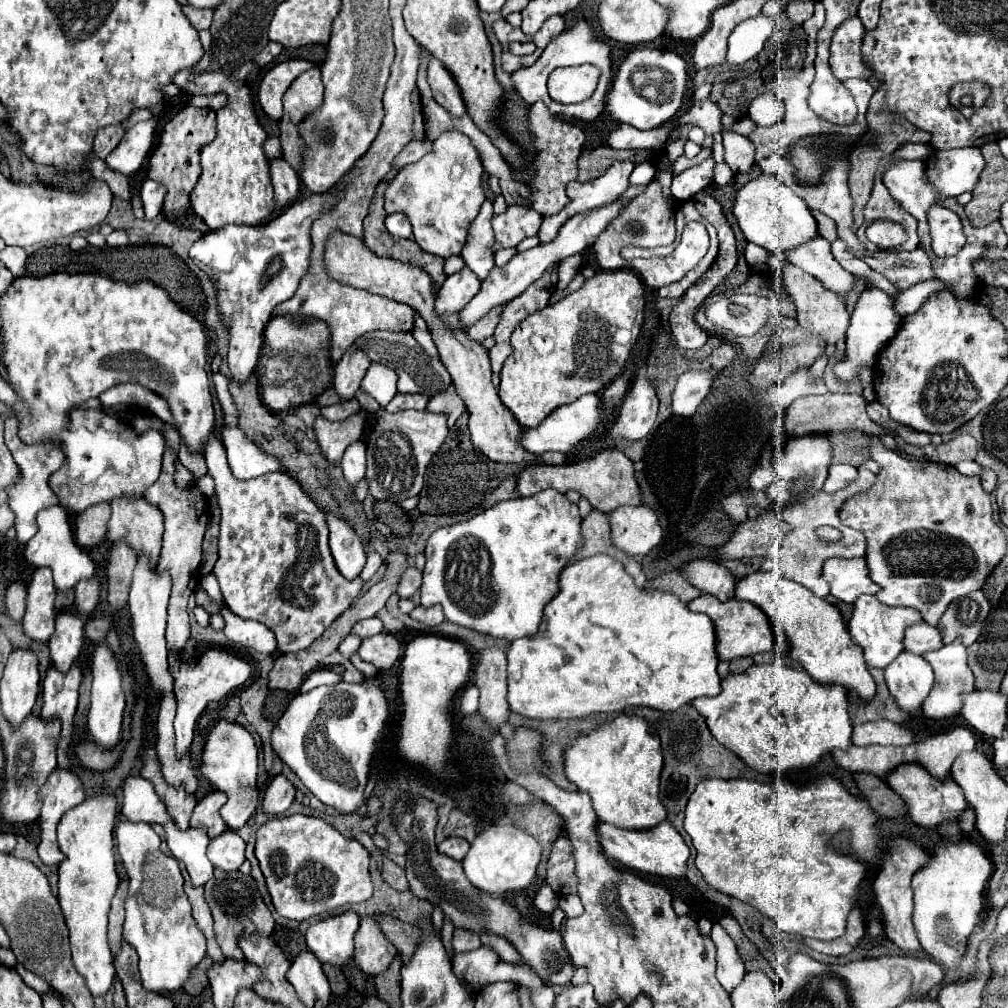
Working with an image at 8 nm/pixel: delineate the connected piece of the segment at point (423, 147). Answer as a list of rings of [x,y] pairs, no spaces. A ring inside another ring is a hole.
[[[425,138],[425,140],[413,140],[413,142],[409,142],[409,144],[403,148],[403,152],[395,158],[393,166],[403,168],[403,166],[407,166],[407,164],[417,162],[423,154],[429,154],[429,152],[431,152],[431,146],[433,146],[433,142],[427,140],[427,138]]]

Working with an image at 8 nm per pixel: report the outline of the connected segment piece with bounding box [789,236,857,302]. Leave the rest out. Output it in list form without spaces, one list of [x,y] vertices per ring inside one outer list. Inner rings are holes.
[[[817,236],[815,240],[795,248],[795,252],[789,254],[789,262],[799,266],[803,272],[815,276],[817,280],[821,280],[821,284],[825,288],[843,296],[845,302],[847,302],[847,294],[851,292],[851,288],[857,282],[857,278],[851,272],[847,272],[833,258],[831,244],[821,236]]]

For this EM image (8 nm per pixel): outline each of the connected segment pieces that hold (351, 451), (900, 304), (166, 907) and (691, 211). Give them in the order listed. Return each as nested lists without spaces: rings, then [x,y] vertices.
[[[353,442],[353,444],[349,444],[349,448],[343,454],[341,470],[351,488],[355,488],[355,484],[365,476],[365,468],[367,468],[365,450],[367,450],[365,442]]]
[[[927,280],[927,282],[915,284],[913,288],[899,292],[899,296],[895,298],[895,310],[903,316],[917,312],[921,308],[923,300],[927,300],[927,296],[931,296],[935,292],[943,292],[943,290],[951,290],[951,288],[947,288],[947,284],[943,284],[941,280]]]
[[[121,820],[115,828],[117,834],[117,848],[119,856],[125,864],[125,870],[129,874],[129,896],[125,900],[125,924],[123,924],[123,938],[137,950],[139,954],[139,972],[143,988],[151,992],[175,992],[179,990],[185,980],[189,978],[189,972],[201,962],[205,956],[205,936],[199,932],[193,916],[191,916],[191,904],[187,900],[187,894],[183,892],[183,876],[179,870],[179,862],[165,852],[161,852],[161,838],[155,834],[155,830],[145,822],[129,822]]]
[[[687,200],[687,202],[679,204],[677,214],[675,214],[675,220],[677,220],[677,230],[683,230],[683,226],[685,226],[687,222],[691,222],[691,220],[703,222],[703,216],[699,216],[699,212],[695,210],[693,200]]]

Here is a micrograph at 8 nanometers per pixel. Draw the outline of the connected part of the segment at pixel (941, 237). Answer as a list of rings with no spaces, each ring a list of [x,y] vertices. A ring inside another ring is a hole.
[[[935,204],[929,210],[929,228],[935,256],[953,256],[963,248],[963,226],[955,212],[943,208],[941,204]]]

